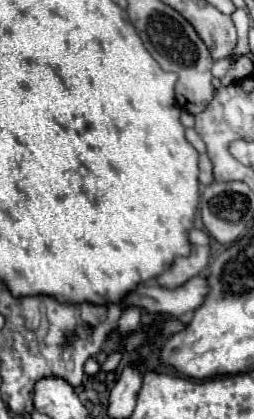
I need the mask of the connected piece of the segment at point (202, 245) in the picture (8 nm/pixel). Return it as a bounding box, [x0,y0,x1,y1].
[158,229,210,289]

